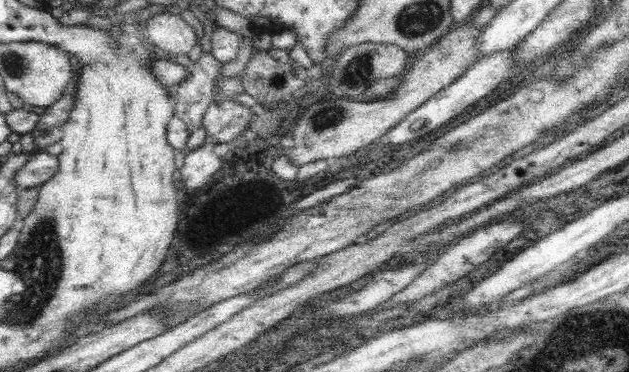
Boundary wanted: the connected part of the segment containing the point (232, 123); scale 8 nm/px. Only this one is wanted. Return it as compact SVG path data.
M236 101L212 102L206 109L202 126L207 131L207 139L217 144L229 143L241 133L246 135L255 116L251 108Z

